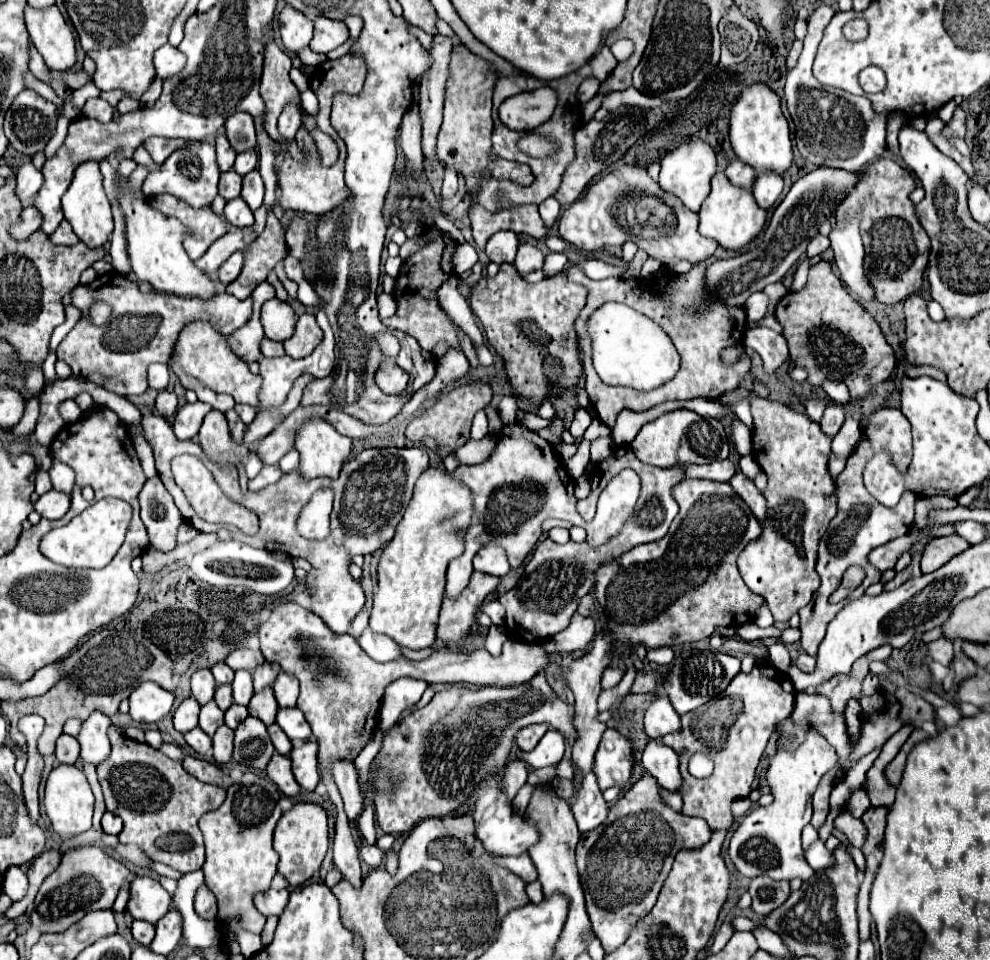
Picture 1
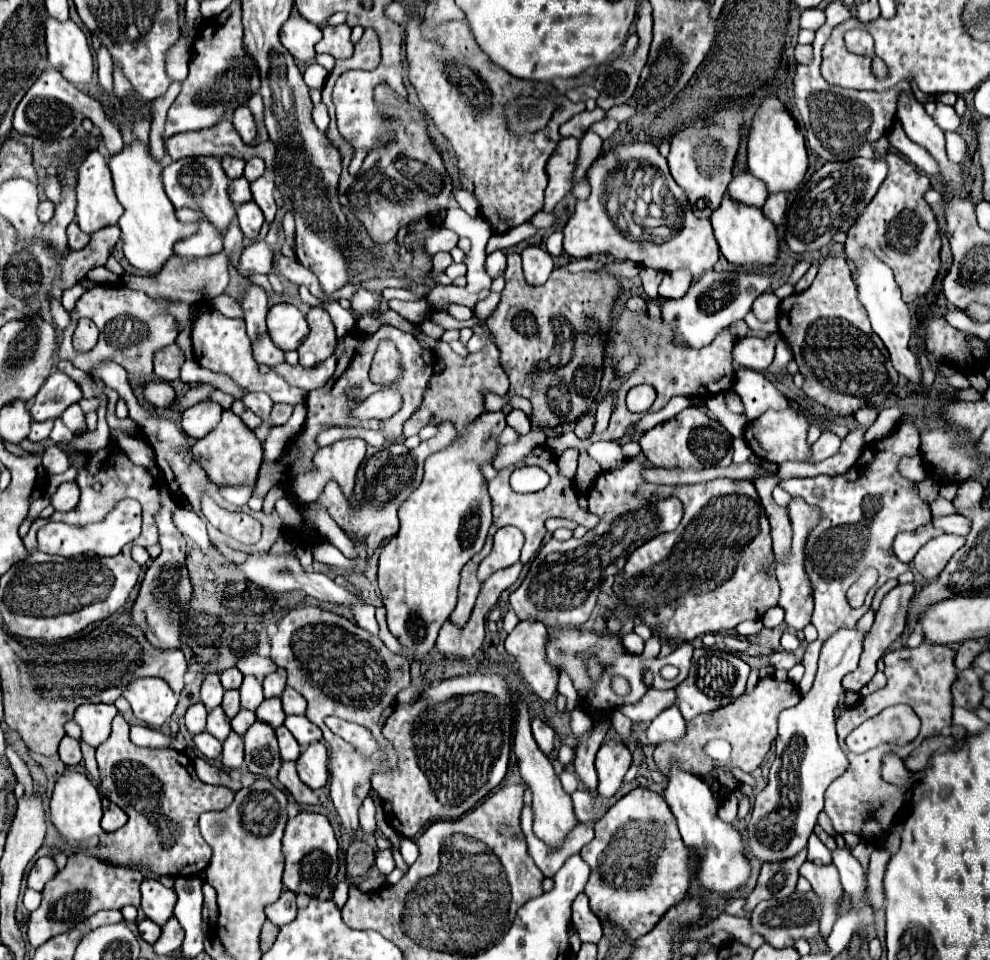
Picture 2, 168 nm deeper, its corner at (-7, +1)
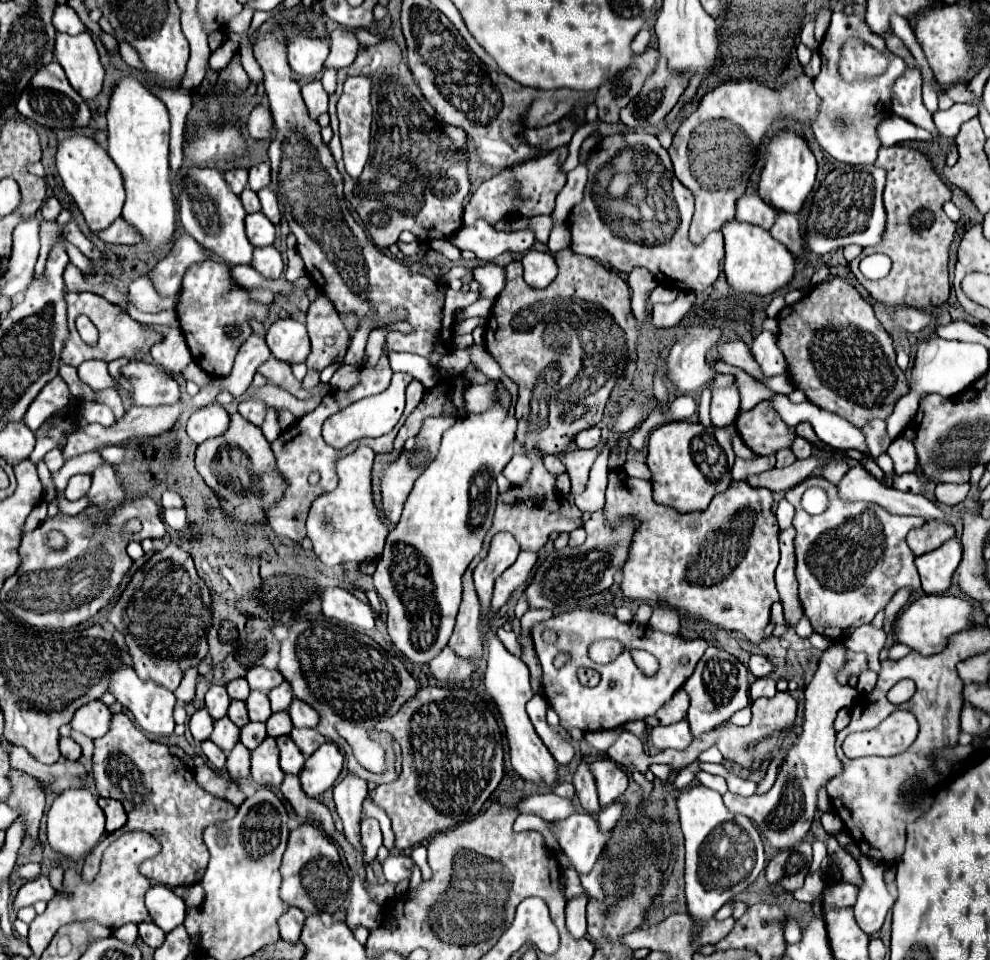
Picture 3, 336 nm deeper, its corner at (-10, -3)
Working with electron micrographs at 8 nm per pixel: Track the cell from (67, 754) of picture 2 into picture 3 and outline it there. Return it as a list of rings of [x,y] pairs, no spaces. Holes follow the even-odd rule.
[[[62,737],[60,739],[60,753],[70,759],[70,761],[76,761],[82,753],[80,753],[80,745],[76,741],[72,741],[70,737]]]

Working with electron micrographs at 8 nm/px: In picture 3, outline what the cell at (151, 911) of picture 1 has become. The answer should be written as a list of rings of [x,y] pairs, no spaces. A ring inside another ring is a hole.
[[[154,885],[146,893],[146,907],[150,911],[152,921],[166,933],[184,923],[186,903],[168,887]]]

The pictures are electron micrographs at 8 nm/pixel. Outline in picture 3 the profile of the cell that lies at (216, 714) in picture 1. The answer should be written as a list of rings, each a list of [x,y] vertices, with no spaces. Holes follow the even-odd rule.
[[[222,717],[214,721],[214,731],[210,741],[214,741],[224,753],[230,753],[232,747],[240,741],[240,729],[228,717]]]

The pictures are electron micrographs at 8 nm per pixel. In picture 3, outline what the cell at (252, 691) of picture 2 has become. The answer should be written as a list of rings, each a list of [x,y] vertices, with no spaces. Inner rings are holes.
[[[252,691],[248,701],[246,701],[246,707],[248,707],[248,715],[250,715],[250,721],[268,721],[272,711],[270,711],[270,701],[268,701],[268,695],[260,693],[260,691]]]

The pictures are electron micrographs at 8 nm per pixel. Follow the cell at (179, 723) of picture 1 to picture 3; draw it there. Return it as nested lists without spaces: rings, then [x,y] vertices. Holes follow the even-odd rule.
[[[198,709],[192,717],[190,717],[190,731],[192,731],[192,735],[194,735],[194,739],[196,741],[206,741],[208,737],[210,737],[210,733],[212,733],[212,723],[214,723],[214,719],[210,717],[210,713],[206,711],[206,709]]]

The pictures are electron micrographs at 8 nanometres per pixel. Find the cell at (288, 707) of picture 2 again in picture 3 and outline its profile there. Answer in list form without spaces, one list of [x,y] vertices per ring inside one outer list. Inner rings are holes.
[[[298,699],[292,701],[288,713],[292,717],[294,727],[310,727],[310,729],[314,729],[318,725],[318,721],[320,721],[318,713],[312,707],[308,707],[304,701],[298,701]]]

